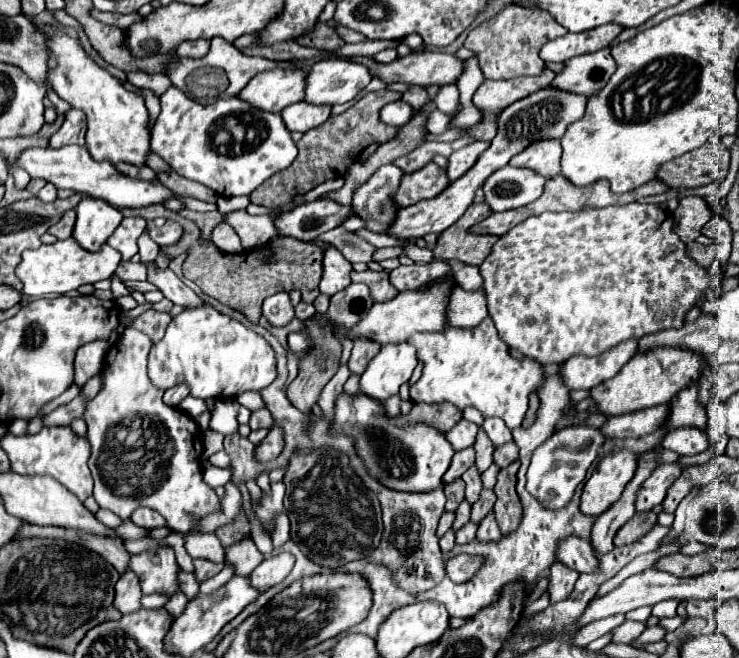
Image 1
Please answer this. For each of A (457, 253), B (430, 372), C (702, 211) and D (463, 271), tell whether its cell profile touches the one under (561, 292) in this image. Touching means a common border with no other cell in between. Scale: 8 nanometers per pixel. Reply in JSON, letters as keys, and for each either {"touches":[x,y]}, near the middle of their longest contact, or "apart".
{"A":{"touches":[490,253]},"B":{"touches":[498,331]},"C":{"touches":[675,230]},"D":{"touches":[480,277]}}

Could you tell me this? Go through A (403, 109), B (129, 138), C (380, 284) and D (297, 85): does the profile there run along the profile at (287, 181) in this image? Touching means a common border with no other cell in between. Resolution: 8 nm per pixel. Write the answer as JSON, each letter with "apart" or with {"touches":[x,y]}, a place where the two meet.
{"A":{"touches":[381,118]},"B":"apart","C":"apart","D":"apart"}

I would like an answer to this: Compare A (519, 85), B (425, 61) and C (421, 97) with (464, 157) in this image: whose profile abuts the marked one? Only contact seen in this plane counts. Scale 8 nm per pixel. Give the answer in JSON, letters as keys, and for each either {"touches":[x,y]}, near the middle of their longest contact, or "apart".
{"A":{"touches":[478,140]},"B":"apart","C":"apart"}

